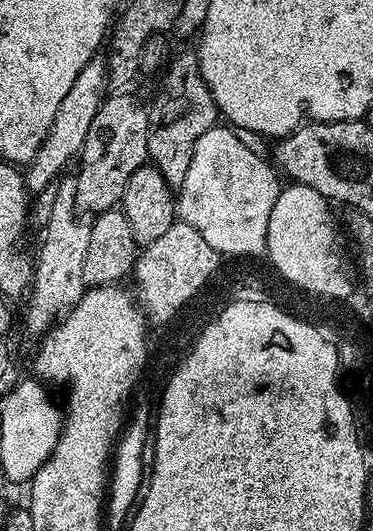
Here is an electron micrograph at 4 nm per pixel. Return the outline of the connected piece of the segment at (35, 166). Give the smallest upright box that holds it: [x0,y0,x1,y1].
[26,56,108,191]

